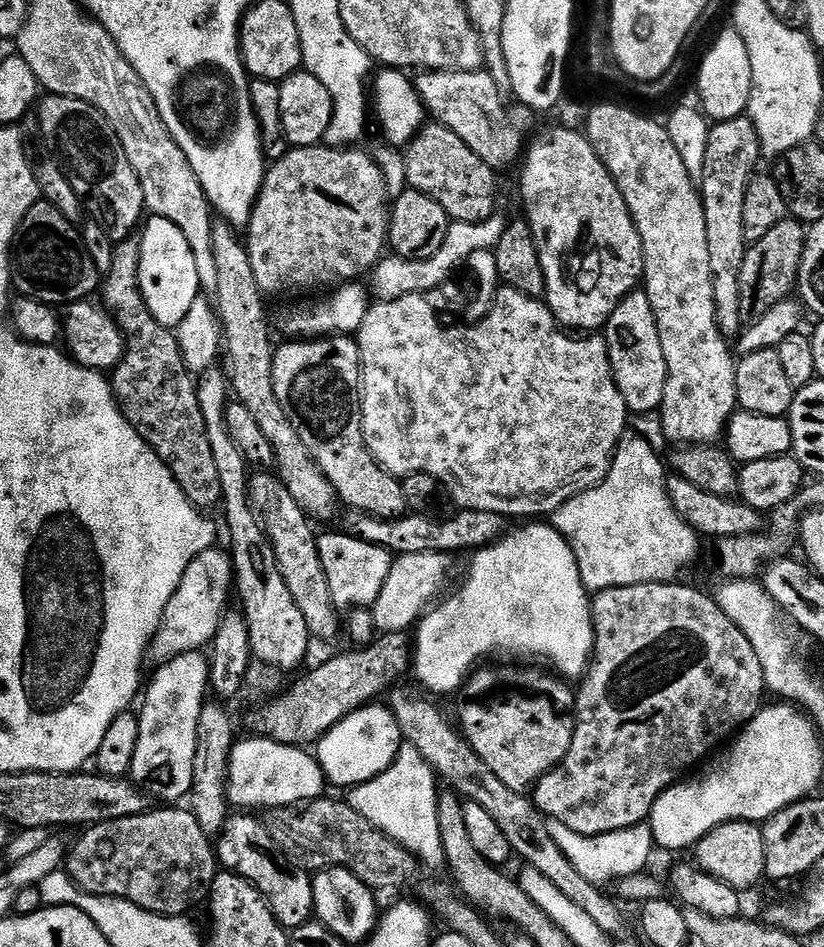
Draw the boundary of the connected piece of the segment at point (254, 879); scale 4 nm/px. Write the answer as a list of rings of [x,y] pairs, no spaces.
[[[232,814],[218,833],[214,851],[221,869],[246,878],[262,894],[276,923],[286,930],[307,924],[313,919],[312,876],[305,869],[297,868],[278,850],[274,838],[264,829],[263,823],[252,814]]]

